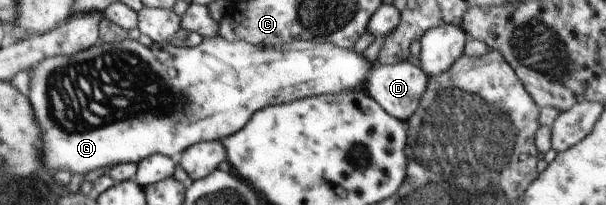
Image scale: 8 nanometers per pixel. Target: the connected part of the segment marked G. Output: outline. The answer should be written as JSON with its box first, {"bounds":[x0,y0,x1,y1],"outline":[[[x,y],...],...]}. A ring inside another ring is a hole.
{"bounds":[29,35,375,175],"outline":[[[220,35],[206,37],[197,47],[174,47],[170,43],[155,43],[153,47],[148,47],[140,41],[128,39],[104,43],[77,55],[48,57],[30,70],[33,83],[29,95],[35,104],[38,119],[46,129],[44,171],[52,171],[52,175],[58,175],[60,171],[86,175],[102,167],[116,167],[122,163],[140,164],[155,154],[181,158],[198,143],[231,138],[230,135],[242,131],[252,117],[268,105],[365,89],[375,64],[369,62],[360,51],[329,42],[298,39],[279,47],[258,46],[246,41],[228,41]],[[92,107],[104,107],[104,115],[100,117],[100,113],[96,113]]]}

